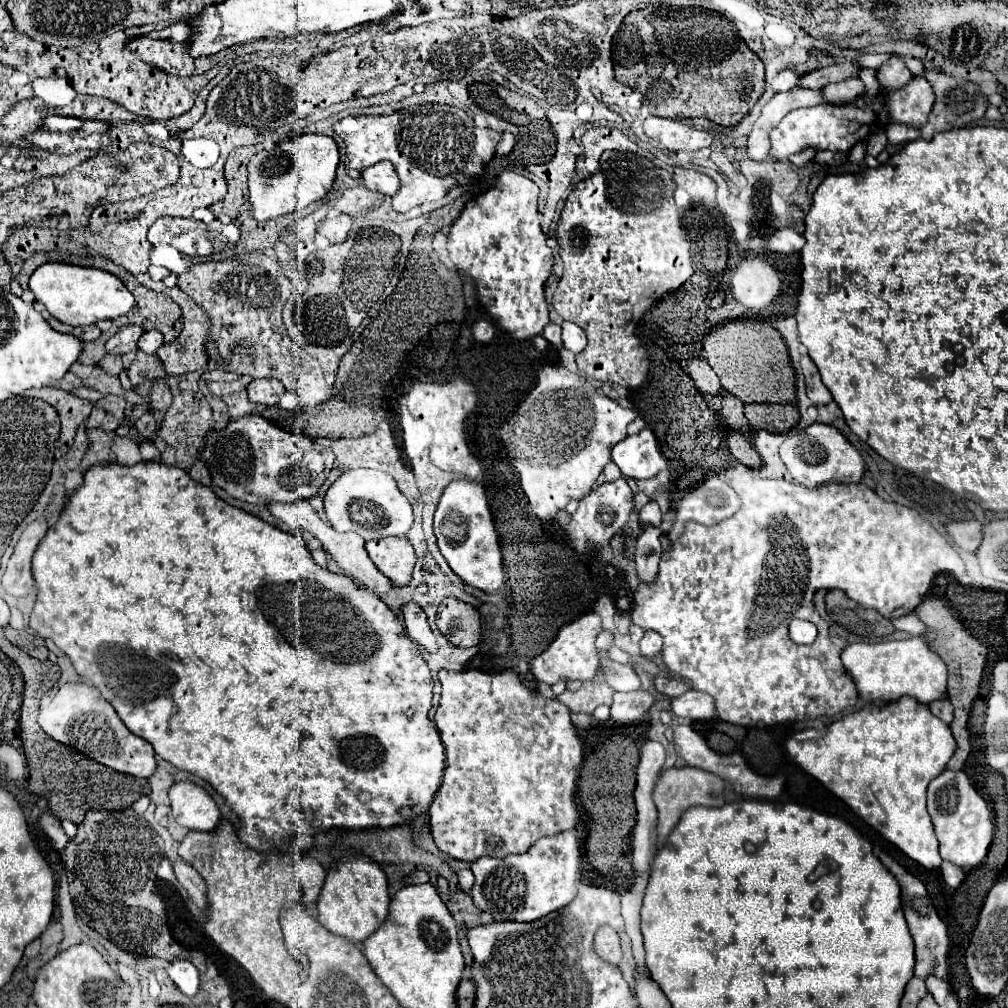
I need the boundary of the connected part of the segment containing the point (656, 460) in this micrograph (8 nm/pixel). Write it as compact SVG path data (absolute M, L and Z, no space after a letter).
M651 429L625 437L613 447L611 455L627 479L651 479L667 467Z

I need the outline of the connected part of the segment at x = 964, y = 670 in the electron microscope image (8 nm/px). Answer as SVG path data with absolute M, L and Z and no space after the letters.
M928 597L927 601L917 609L919 617L929 625L929 633L927 633L927 645L929 649L933 649L947 665L949 669L949 683L947 683L947 697L955 709L955 719L951 721L951 731L957 739L957 751L953 755L953 759L947 763L947 769L951 771L959 771L965 765L965 759L969 755L969 733L967 733L967 719L969 719L969 709L973 699L979 693L979 685L981 685L981 677L983 677L983 669L985 669L985 657L987 657L987 647L977 641L953 615L951 611L934 597Z

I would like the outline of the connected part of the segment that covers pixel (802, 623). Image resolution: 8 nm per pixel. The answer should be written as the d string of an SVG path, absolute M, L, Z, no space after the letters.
M794 619L789 625L789 637L797 644L811 644L817 634L816 626L805 620Z

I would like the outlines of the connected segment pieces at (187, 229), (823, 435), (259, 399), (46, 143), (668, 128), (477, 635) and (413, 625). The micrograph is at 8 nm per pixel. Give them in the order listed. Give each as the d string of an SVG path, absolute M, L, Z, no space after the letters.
M161 217L149 227L151 245L169 243L179 253L189 255L211 255L221 253L233 247L239 241L237 225L223 225L221 221L213 221L209 225L195 219L181 217Z
M821 423L791 433L779 447L779 455L793 481L809 489L825 483L857 483L865 471L865 461L859 451L835 427Z
M253 379L249 385L247 385L247 393L249 393L249 399L253 403L263 403L263 405L277 405L279 403L279 397L283 395L285 387L281 385L279 379Z
M35 131L27 137L33 147L55 151L55 153L75 153L81 149L101 149L109 145L105 133L85 135L85 133L51 133L51 131Z
M647 117L645 133L651 139L661 141L671 151L687 151L687 153L705 149L715 139L711 131L699 131L685 125L683 121L665 119L665 117Z
M447 597L437 611L437 627L453 645L471 647L477 645L481 639L481 615L479 611L457 599Z
M407 603L403 605L403 617L405 617L405 627L407 627L407 635L419 643L421 647L425 647L425 651L429 653L437 653L439 651L439 643L433 637L433 631L427 623L427 615L423 611L423 607L419 603Z

